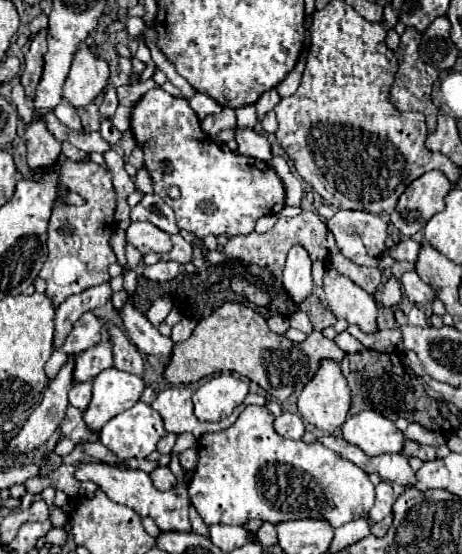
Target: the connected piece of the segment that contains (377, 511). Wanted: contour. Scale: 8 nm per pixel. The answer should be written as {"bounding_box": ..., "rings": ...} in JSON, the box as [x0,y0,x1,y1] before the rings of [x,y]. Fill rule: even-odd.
{"bounding_box":[368,481,394,521],"rings":[[[382,481],[380,485],[376,485],[376,503],[370,509],[368,517],[372,517],[374,521],[382,521],[386,515],[392,513],[392,505],[394,505],[394,491],[392,485]]]}

